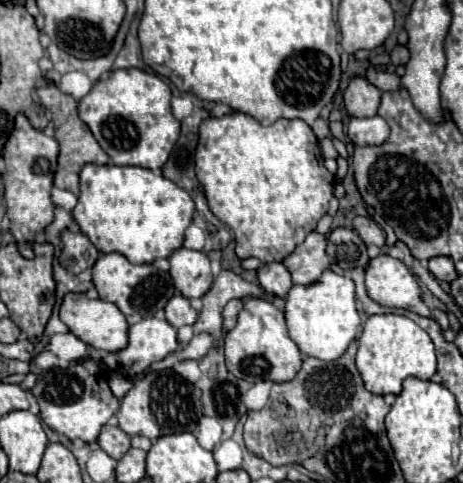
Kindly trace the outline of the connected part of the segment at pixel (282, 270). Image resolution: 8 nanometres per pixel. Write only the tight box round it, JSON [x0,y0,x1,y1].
[257,261,293,297]

